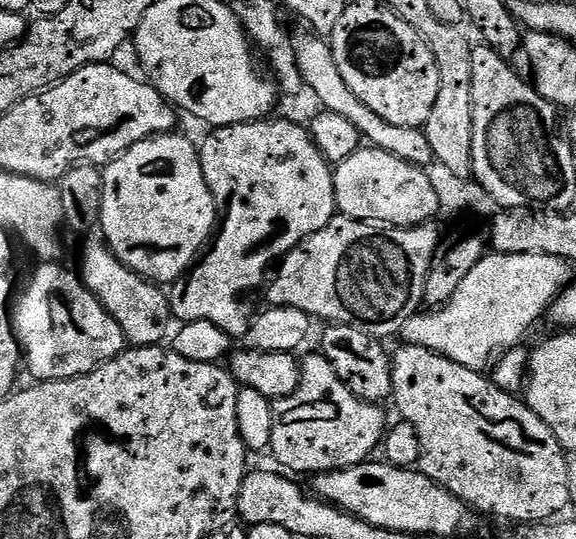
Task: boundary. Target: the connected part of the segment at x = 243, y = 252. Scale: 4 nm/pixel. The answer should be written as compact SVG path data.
M282 118L273 119L213 128L210 136L199 144L203 178L217 207L219 227L212 237L211 247L194 263L184 283L172 285L171 303L178 321L206 320L229 338L243 338L249 332L251 312L249 316L245 295L266 283L265 271L270 267L269 272L282 257L299 247L309 236L323 230L333 216L338 215L334 165L323 158L306 125L293 124Z

